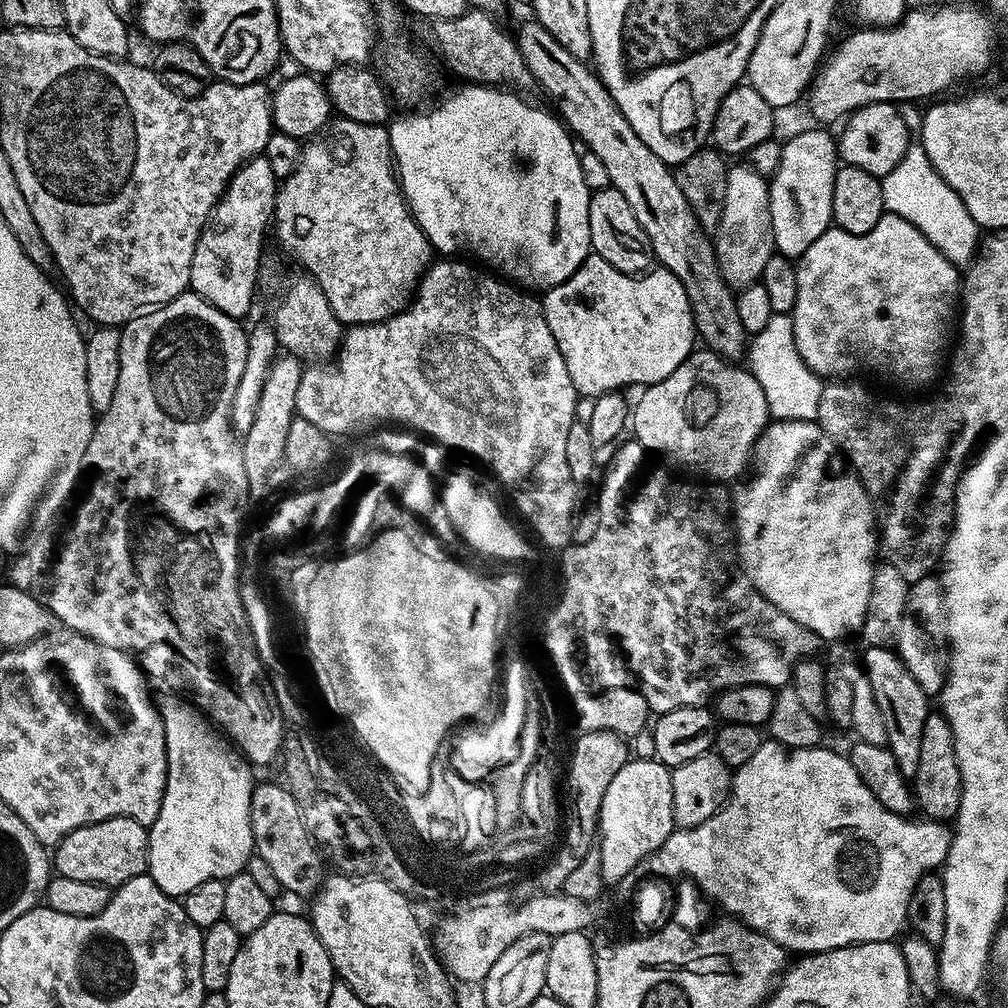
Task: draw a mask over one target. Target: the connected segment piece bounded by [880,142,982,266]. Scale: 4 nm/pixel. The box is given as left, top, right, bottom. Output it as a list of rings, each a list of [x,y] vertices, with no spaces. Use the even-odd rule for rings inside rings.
[[[909,143],[906,154],[890,174],[880,181],[884,207],[891,215],[906,218],[947,258],[951,264],[967,266],[972,263],[982,239],[982,229],[974,222],[970,210],[958,194],[940,177],[930,162],[924,147]]]

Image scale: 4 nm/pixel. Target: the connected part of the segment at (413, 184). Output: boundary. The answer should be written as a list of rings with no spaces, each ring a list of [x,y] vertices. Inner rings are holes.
[[[468,82],[460,87],[464,88],[450,93],[445,100],[438,101],[436,108],[428,108],[425,112],[416,112],[413,116],[397,115],[387,125],[394,171],[400,181],[400,190],[404,193],[404,200],[416,220],[416,225],[424,231],[424,237],[437,253],[464,254],[460,252],[473,252],[481,260],[481,262],[479,261],[481,265],[489,264],[489,266],[484,266],[521,289],[547,290],[566,282],[566,278],[570,278],[570,274],[574,274],[578,270],[578,266],[582,266],[584,259],[592,252],[590,191],[586,186],[585,179],[582,178],[581,153],[578,151],[577,141],[559,115],[553,114],[551,111],[548,113],[546,109],[539,108],[538,105],[531,104],[528,100],[523,100],[520,97],[523,95],[517,94],[515,91],[475,82]]]

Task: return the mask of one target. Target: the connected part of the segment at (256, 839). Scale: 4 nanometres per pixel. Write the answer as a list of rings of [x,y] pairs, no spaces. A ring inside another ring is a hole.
[[[264,782],[257,783],[253,787],[250,800],[250,824],[255,855],[269,863],[270,870],[273,871],[281,889],[285,893],[290,892],[305,898],[315,895],[325,875],[324,868],[320,865],[322,856],[316,851],[315,843],[305,830],[301,812],[285,785]]]

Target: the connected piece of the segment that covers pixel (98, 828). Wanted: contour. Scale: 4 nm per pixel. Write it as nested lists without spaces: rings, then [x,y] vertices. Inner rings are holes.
[[[110,818],[66,834],[54,848],[54,868],[66,878],[119,886],[148,871],[148,828],[134,818]],[[56,852],[56,856],[55,856]]]

